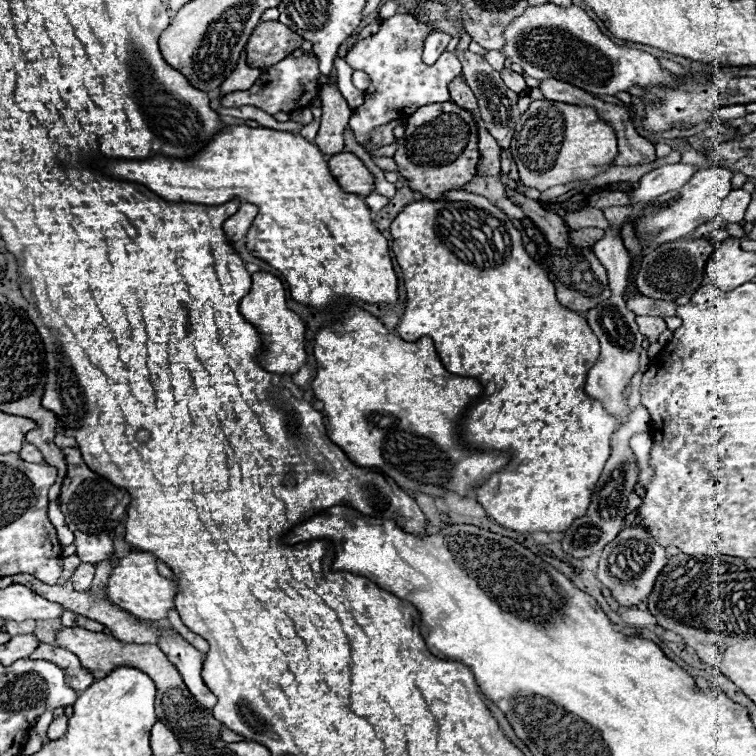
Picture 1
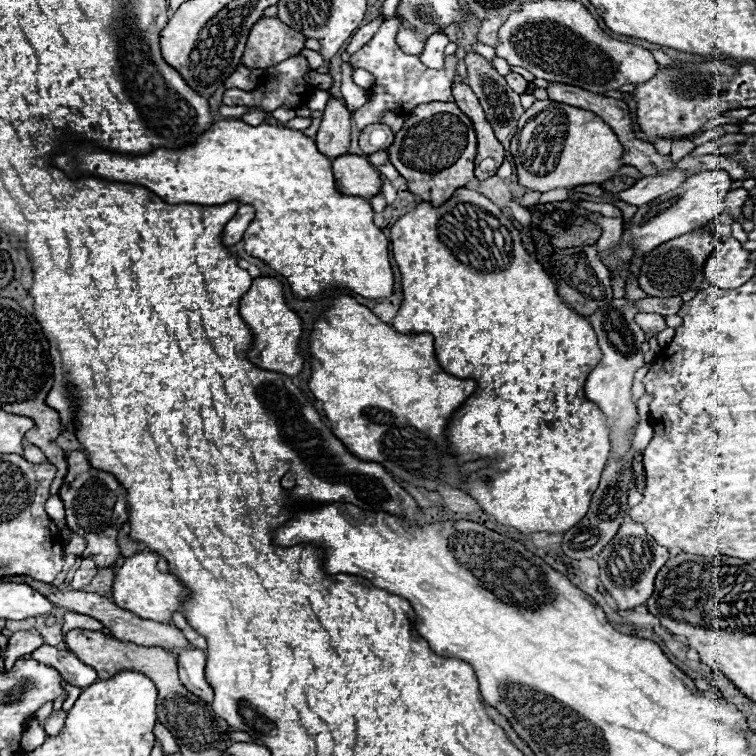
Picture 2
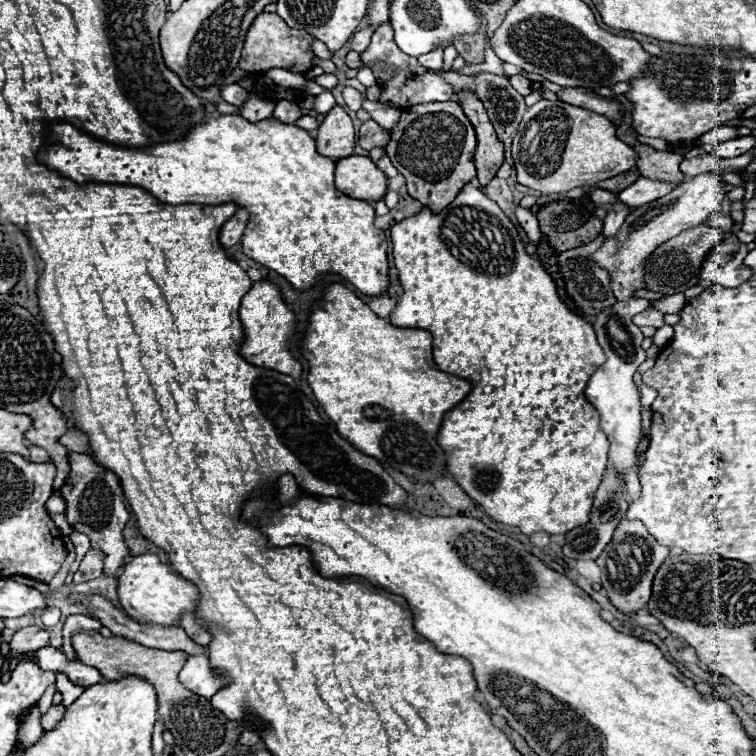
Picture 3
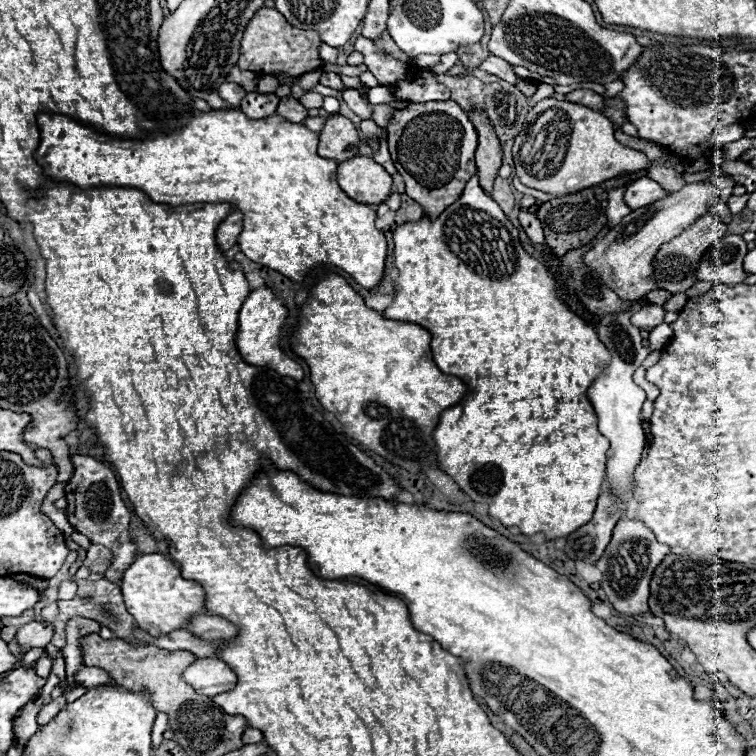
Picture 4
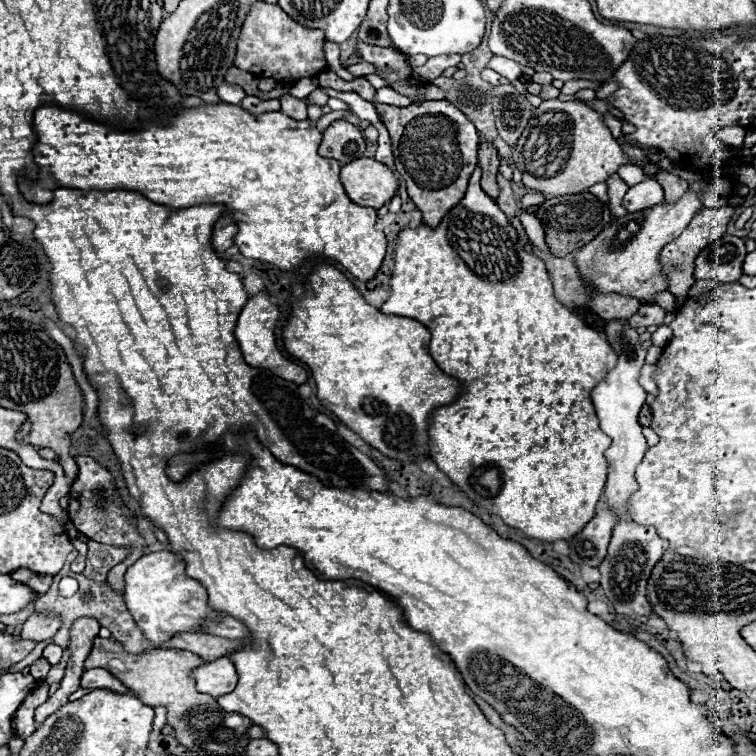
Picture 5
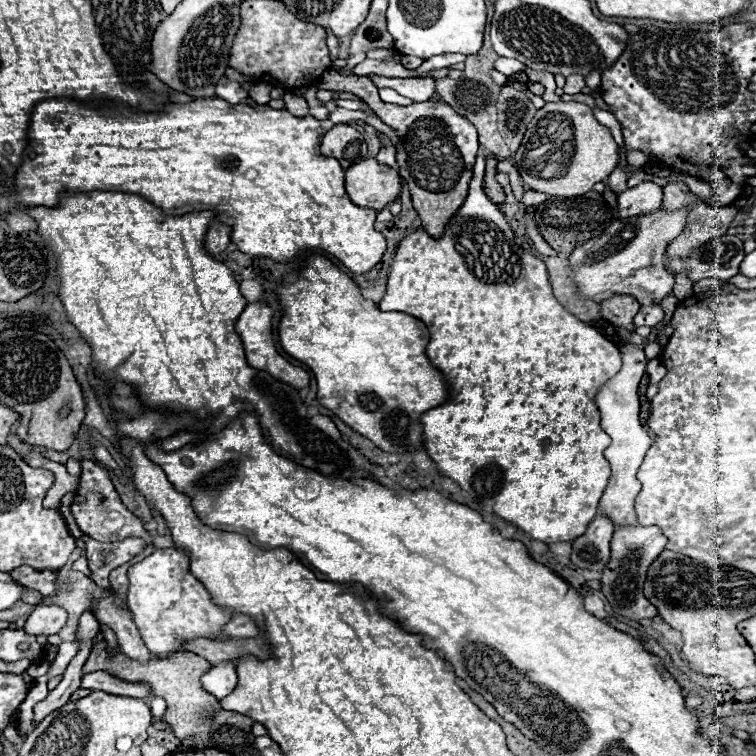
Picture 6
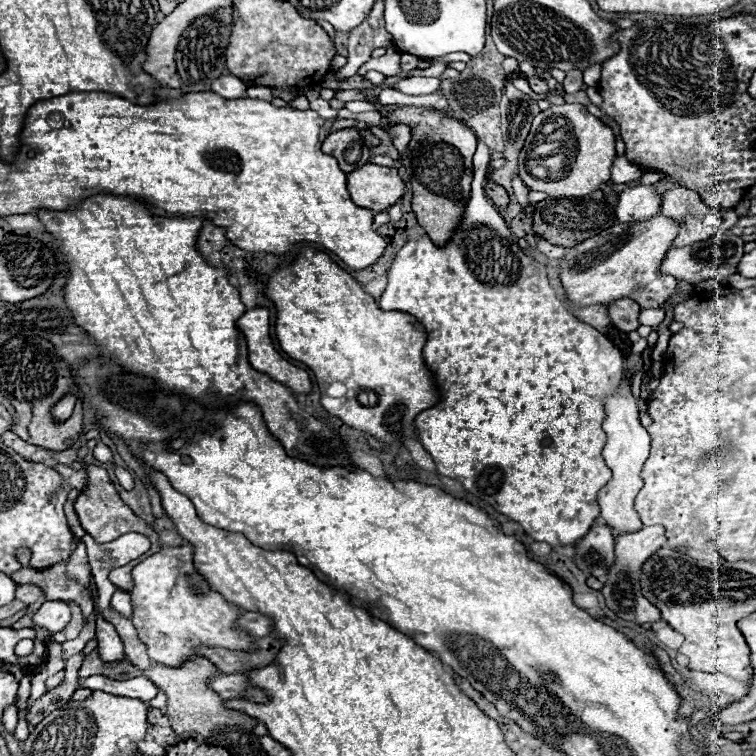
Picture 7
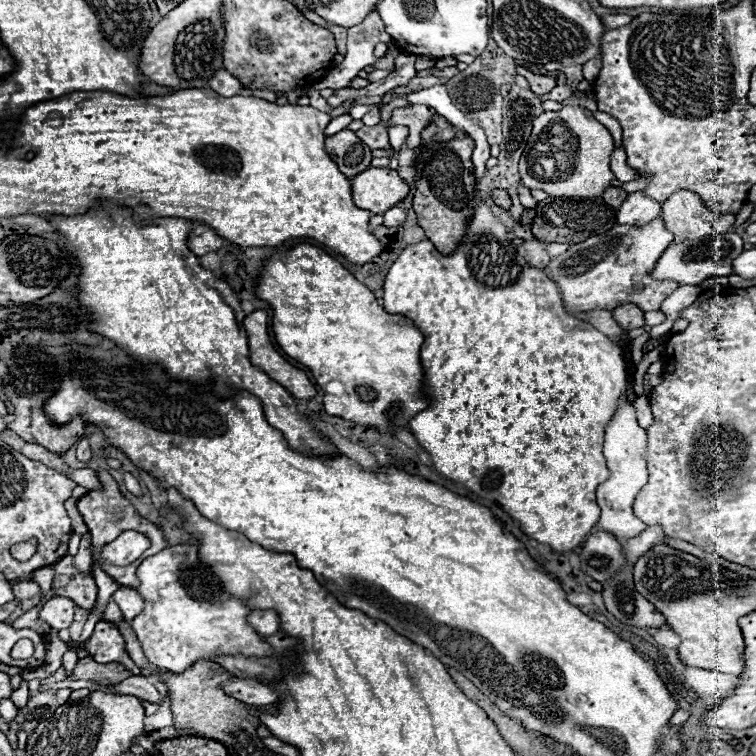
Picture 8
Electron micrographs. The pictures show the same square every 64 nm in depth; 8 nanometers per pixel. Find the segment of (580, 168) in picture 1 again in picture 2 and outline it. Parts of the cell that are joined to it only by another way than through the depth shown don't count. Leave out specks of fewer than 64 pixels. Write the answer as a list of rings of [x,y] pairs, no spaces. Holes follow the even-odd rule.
[[[538,100],[522,114],[522,124],[518,128],[518,134],[512,138],[510,152],[518,170],[518,182],[536,192],[548,192],[556,188],[570,190],[586,184],[600,184],[612,178],[624,166],[624,146],[620,144],[614,130],[608,124],[604,124],[600,116],[592,114],[590,110],[582,110],[554,100]]]

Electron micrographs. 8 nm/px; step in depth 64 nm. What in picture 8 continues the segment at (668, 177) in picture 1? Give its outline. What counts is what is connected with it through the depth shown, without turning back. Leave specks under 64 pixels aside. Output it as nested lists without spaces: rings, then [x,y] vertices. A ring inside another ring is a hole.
[[[644,192],[628,194],[624,204],[618,208],[618,224],[630,224],[630,226],[644,226],[652,222],[652,218],[658,218],[662,214],[660,202],[654,202],[652,198],[646,198]]]

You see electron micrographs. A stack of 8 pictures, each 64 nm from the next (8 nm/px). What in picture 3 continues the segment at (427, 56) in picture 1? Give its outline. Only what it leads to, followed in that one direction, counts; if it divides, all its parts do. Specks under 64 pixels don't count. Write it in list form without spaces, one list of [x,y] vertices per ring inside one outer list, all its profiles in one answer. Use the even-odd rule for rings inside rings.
[[[436,48],[436,50],[428,52],[428,54],[422,54],[418,58],[418,62],[428,70],[440,70],[442,68],[442,48]]]

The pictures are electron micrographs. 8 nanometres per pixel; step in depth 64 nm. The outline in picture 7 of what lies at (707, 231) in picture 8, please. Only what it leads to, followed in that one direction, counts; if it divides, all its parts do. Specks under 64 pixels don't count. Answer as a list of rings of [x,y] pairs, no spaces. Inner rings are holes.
[[[676,186],[662,198],[662,214],[678,222],[678,236],[672,246],[688,246],[714,234],[730,230],[738,222],[734,210],[716,210],[684,186]]]

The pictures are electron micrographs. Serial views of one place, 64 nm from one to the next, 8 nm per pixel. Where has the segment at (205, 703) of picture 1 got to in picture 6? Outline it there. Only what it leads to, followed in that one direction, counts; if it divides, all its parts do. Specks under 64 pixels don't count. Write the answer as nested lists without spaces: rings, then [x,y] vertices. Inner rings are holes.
[[[228,662],[210,668],[202,676],[202,688],[214,694],[218,700],[232,694],[236,686],[238,686],[238,674],[236,674],[234,664],[228,664]]]

